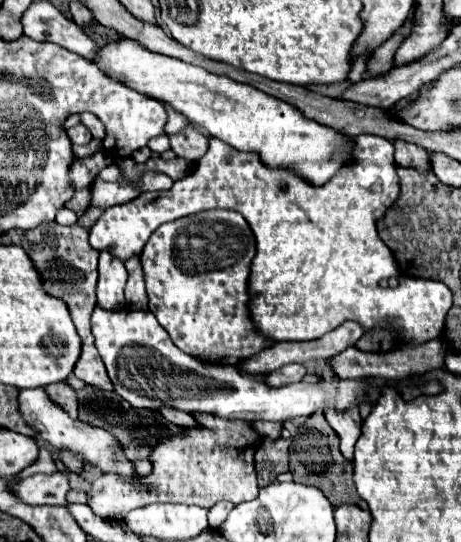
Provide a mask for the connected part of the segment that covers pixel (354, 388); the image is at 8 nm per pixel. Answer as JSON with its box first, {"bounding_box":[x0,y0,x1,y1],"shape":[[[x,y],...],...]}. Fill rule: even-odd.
{"bounding_box":[93,307,383,421],"shape":[[[95,307],[93,335],[99,355],[107,367],[109,379],[117,395],[121,395],[135,409],[173,407],[187,413],[209,413],[229,421],[287,421],[293,417],[309,417],[313,411],[327,411],[331,407],[343,411],[355,401],[361,403],[363,391],[369,389],[371,399],[379,395],[383,379],[373,379],[371,385],[353,379],[325,379],[315,383],[293,383],[285,387],[267,387],[257,377],[247,377],[237,367],[201,363],[189,357],[169,339],[167,331],[157,323],[149,311],[121,309],[117,313]]]}

